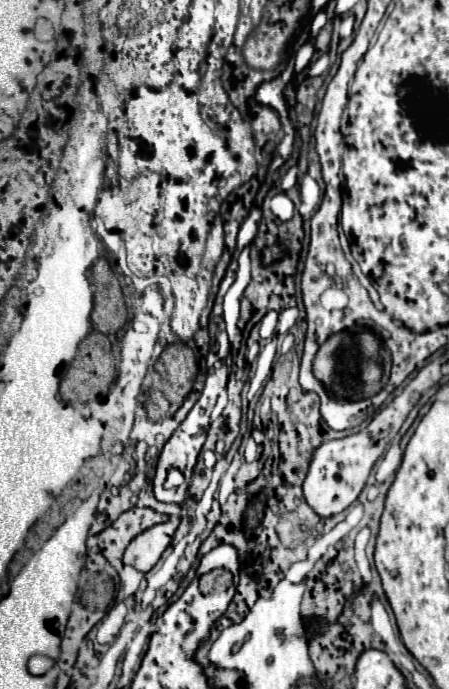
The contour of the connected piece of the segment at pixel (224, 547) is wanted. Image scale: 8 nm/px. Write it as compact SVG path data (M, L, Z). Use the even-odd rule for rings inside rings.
M220 544L214 550L210 550L204 558L200 560L196 573L198 576L214 570L214 568L226 568L234 574L240 570L240 556L238 550L232 548L230 544Z

